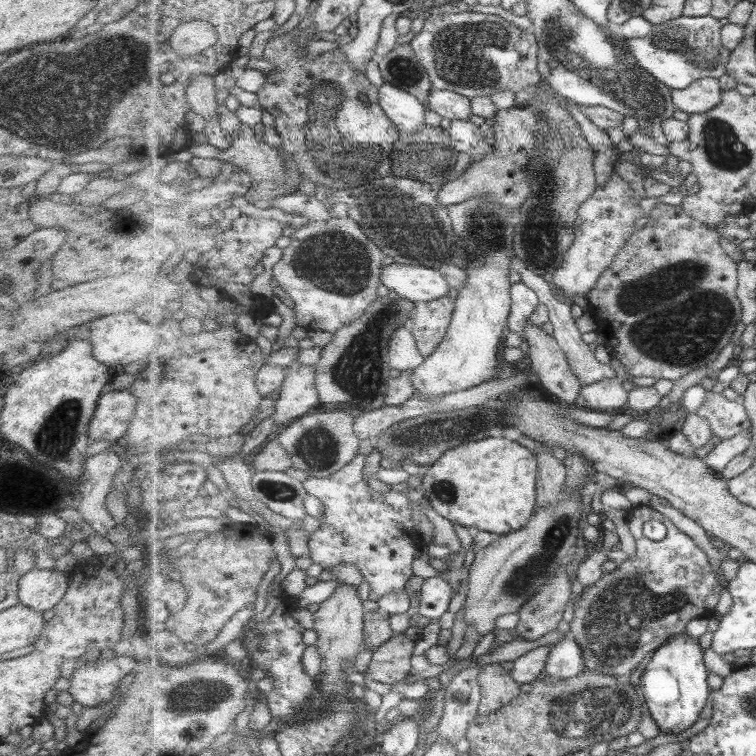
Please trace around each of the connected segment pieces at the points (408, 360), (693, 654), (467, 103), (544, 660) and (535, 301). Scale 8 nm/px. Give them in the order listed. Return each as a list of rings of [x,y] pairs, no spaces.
[[[412,326],[402,327],[394,334],[390,344],[390,352],[393,368],[401,372],[406,370],[415,371],[427,359],[418,346]]]
[[[684,632],[670,638],[645,663],[645,675],[641,684],[643,694],[650,712],[665,734],[682,734],[690,730],[702,718],[702,712],[710,702],[712,686],[708,682],[710,671],[704,653],[699,638]]]
[[[433,89],[428,106],[429,110],[434,111],[434,114],[437,113],[442,118],[451,121],[456,119],[470,121],[472,115],[475,114],[473,99],[452,90]]]
[[[546,643],[518,658],[512,670],[514,678],[524,685],[536,682],[540,677],[544,677],[550,655],[552,655],[552,649],[554,649],[556,645],[558,645],[558,643]]]
[[[524,281],[513,284],[513,312],[510,316],[510,330],[516,332],[524,340],[528,340],[526,327],[536,310],[539,310],[541,298],[539,294]]]

